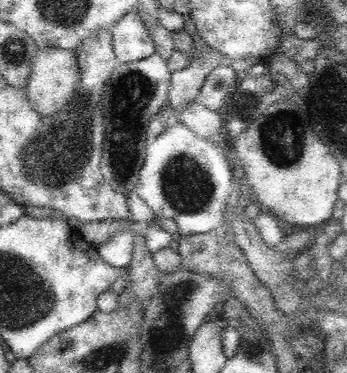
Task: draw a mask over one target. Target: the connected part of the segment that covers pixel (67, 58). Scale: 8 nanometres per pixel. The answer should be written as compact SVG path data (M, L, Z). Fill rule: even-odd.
M45 47L33 56L25 96L37 114L50 118L70 106L72 96L76 96L76 89L80 86L80 79L81 72L75 50Z

